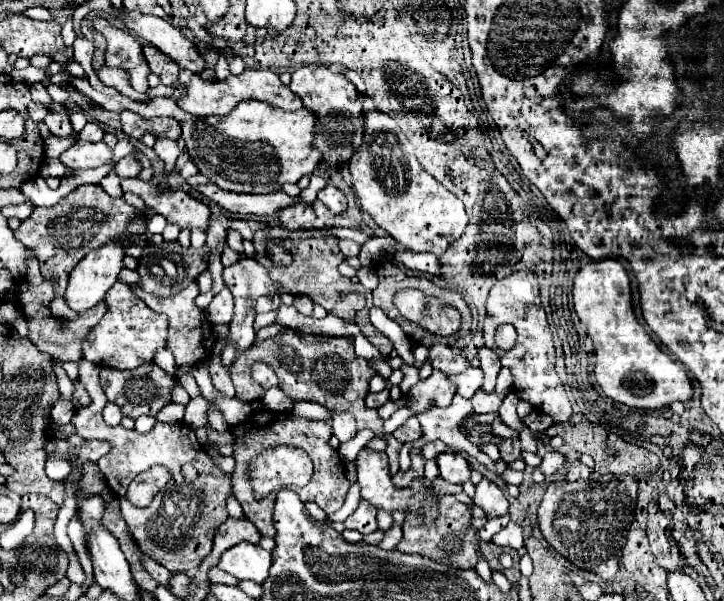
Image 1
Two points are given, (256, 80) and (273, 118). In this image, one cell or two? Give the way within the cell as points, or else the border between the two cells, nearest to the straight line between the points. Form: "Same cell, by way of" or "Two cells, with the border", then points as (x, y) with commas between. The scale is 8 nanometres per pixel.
Two cells, with the border (184, 111), (199, 118), (225, 115), (232, 111), (238, 103), (247, 100), (261, 101), (277, 108), (292, 111), (302, 109), (303, 106)

